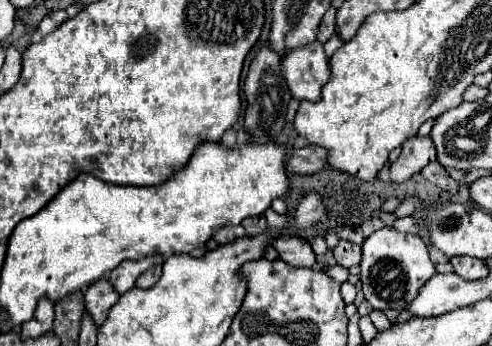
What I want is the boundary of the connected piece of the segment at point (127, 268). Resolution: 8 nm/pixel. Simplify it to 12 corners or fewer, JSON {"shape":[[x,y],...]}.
{"shape":[[162,256],[126,260],[110,272],[108,282],[118,294],[134,288],[144,270]]}

